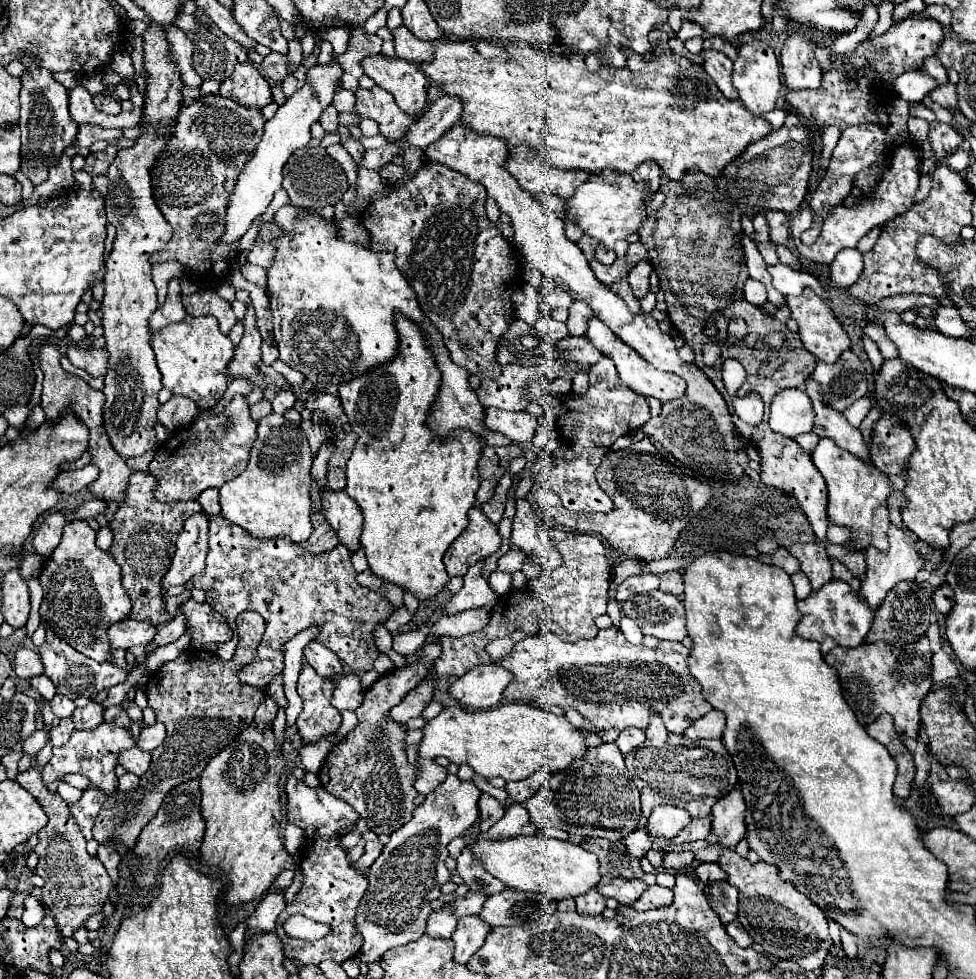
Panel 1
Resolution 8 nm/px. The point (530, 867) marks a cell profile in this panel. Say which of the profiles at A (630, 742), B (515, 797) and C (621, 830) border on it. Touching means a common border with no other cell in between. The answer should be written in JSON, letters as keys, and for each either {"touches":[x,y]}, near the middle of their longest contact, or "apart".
{"A":"apart","B":"apart","C":{"touches":[573,842]}}

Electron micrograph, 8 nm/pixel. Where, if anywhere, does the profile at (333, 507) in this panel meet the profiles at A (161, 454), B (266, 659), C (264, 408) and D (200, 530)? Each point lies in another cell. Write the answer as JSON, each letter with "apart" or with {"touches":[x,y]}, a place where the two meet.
{"A":"apart","B":{"touches":[345,548]},"C":"apart","D":"apart"}

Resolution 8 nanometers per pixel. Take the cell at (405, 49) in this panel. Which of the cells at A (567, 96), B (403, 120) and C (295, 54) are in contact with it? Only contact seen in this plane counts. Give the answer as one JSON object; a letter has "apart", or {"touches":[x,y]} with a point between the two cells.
{"A":{"touches":[432,55]},"B":"apart","C":"apart"}

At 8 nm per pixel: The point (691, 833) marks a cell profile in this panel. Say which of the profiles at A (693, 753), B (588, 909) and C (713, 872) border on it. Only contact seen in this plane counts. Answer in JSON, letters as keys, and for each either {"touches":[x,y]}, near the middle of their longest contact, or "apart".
{"A":{"touches":[700,817]},"B":"apart","C":"apart"}

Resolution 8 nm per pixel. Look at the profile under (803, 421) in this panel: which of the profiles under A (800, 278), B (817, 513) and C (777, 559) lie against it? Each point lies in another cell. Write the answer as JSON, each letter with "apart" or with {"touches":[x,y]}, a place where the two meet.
{"A":"apart","B":{"touches":[776,431]},"C":"apart"}

